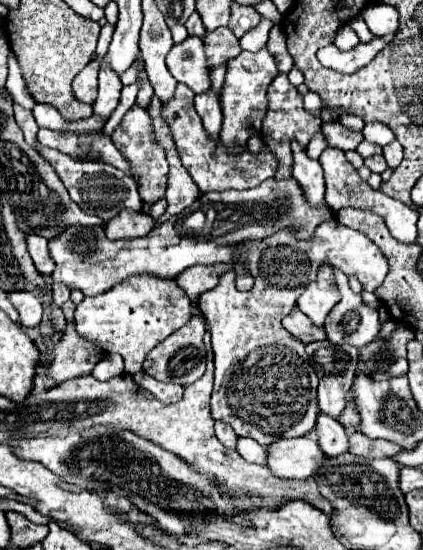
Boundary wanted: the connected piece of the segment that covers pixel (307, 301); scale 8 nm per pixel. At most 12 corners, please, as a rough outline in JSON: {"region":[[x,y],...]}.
{"region":[[320,266],[296,306],[324,328],[340,294],[332,266]]}

